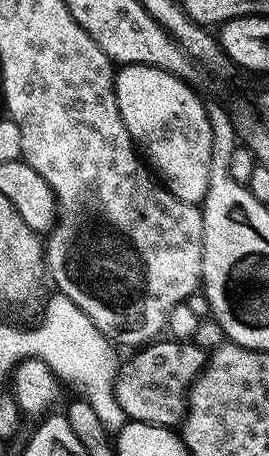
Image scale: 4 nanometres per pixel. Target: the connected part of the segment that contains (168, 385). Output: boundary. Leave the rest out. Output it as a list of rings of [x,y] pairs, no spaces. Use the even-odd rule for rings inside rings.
[[[157,339],[142,346],[121,366],[115,381],[115,398],[128,420],[175,427],[187,411],[187,391],[207,364],[208,354],[187,341]]]

